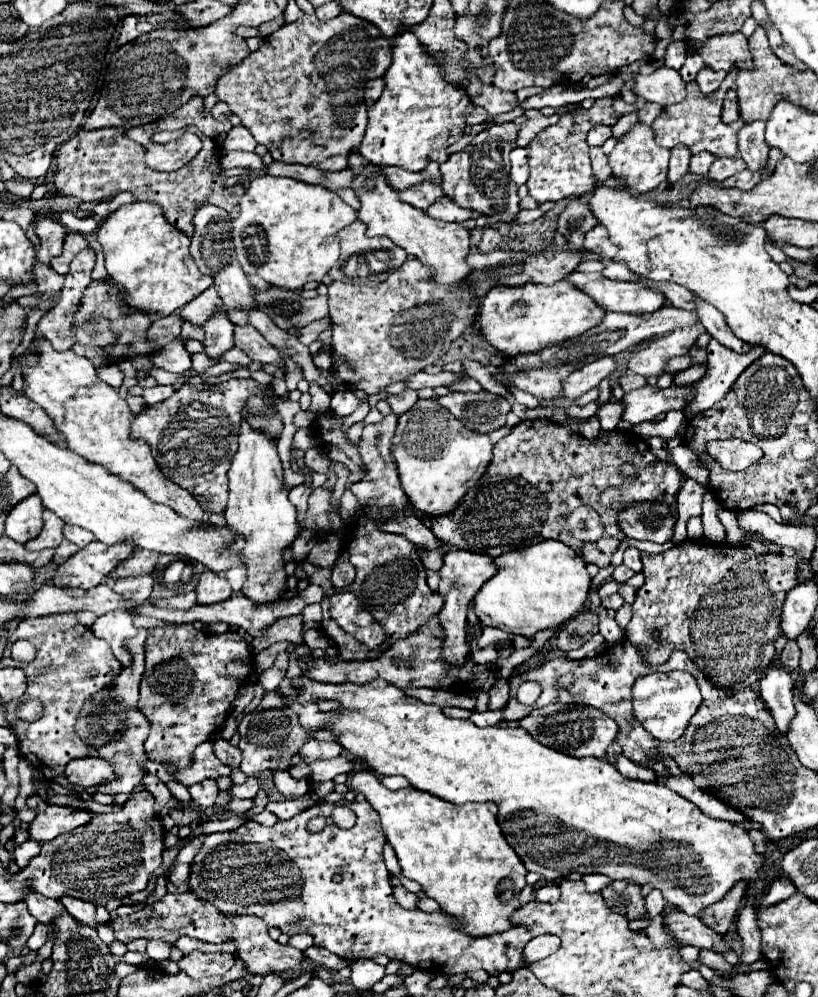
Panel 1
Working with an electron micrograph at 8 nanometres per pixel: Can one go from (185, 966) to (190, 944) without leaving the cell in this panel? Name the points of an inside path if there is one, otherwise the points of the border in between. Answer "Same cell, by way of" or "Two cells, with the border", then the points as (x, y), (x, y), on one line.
Two cells, with the border (185, 955), (191, 954), (195, 951), (203, 952), (206, 954), (216, 952), (235, 954)

